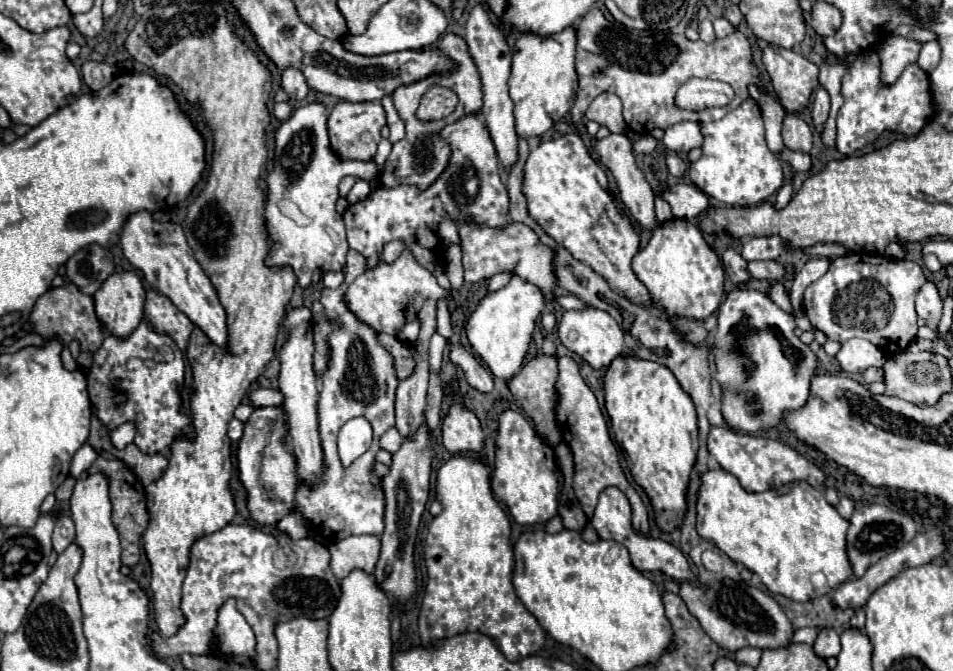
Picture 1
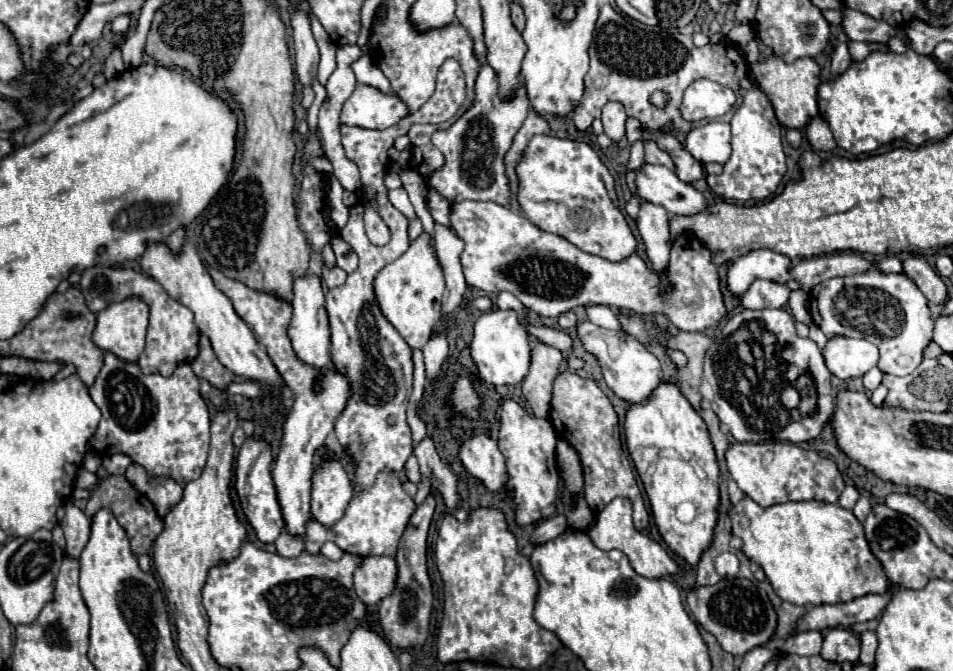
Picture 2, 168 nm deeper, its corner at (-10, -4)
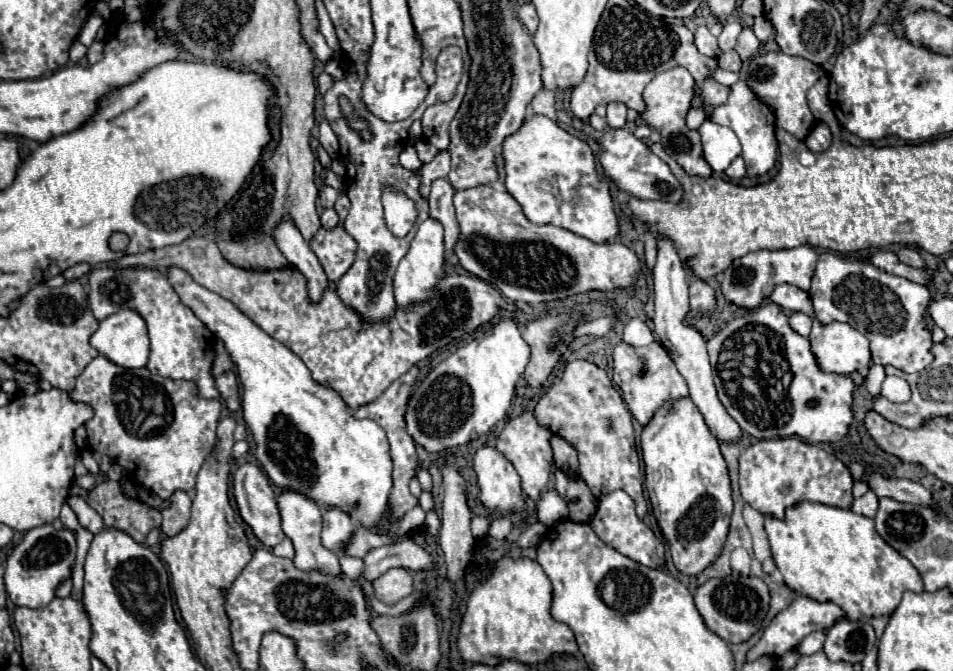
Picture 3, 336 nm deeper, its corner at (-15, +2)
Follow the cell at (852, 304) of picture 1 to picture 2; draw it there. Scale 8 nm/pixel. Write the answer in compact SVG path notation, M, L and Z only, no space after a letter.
M875 269L853 275L833 277L809 291L811 315L817 327L827 335L867 339L879 347L879 369L891 375L909 375L923 361L923 349L931 341L933 319L925 295L905 273L883 275Z

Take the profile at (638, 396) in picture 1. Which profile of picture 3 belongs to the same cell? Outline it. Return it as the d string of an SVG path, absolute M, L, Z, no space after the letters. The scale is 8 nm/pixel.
M684 397L680 401L672 401L672 405L662 405L656 411L656 417L652 417L652 421L642 429L640 447L646 465L646 489L650 493L652 511L668 541L672 561L682 573L698 575L718 557L726 541L732 515L730 477L718 441L716 437L712 437L708 425L704 425L704 417L700 417L696 405L692 405L692 401Z

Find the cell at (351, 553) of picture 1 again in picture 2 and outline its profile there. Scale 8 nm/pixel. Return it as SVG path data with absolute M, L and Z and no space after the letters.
M365 557L359 571L355 571L355 591L365 605L377 605L383 597L391 595L397 581L397 563L393 557Z

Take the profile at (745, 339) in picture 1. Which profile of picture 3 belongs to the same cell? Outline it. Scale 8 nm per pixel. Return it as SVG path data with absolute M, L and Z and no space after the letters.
M766 301L760 307L746 311L742 317L732 319L708 341L708 355L718 397L728 415L742 427L744 433L756 439L778 439L794 435L808 443L834 443L846 435L852 421L854 383L844 375L826 373L820 369L816 355L810 349L810 341L790 329L788 317L780 305Z

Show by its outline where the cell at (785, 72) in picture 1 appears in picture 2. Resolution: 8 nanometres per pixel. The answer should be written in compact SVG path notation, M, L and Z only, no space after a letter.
M771 55L765 61L751 63L749 73L747 73L749 81L767 95L767 99L771 101L771 105L775 109L779 123L785 129L803 129L819 113L817 111L817 87L821 83L819 75L821 75L821 69L811 57L803 57L793 63L785 63L777 55Z

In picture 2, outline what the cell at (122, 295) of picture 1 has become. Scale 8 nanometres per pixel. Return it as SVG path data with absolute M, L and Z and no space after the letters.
M129 297L121 303L113 303L105 311L97 313L97 325L95 325L91 339L101 351L111 351L113 355L117 355L125 363L137 363L137 359L145 347L147 319L149 319L149 307L141 299Z

